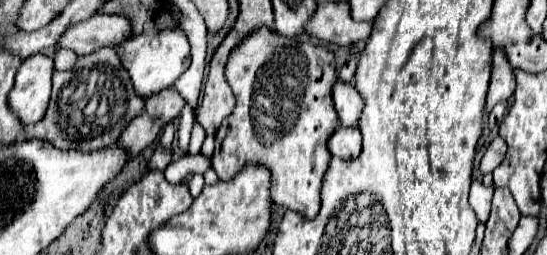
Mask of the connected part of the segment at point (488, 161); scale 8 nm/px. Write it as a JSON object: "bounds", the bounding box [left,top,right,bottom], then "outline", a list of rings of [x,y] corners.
{"bounds":[480,137,506,175],"outline":[[[496,137],[496,139],[490,143],[490,147],[486,149],[484,157],[482,157],[480,171],[482,171],[484,175],[486,175],[486,173],[492,173],[492,171],[502,163],[504,155],[506,155],[506,141],[500,139],[500,137]]]}

